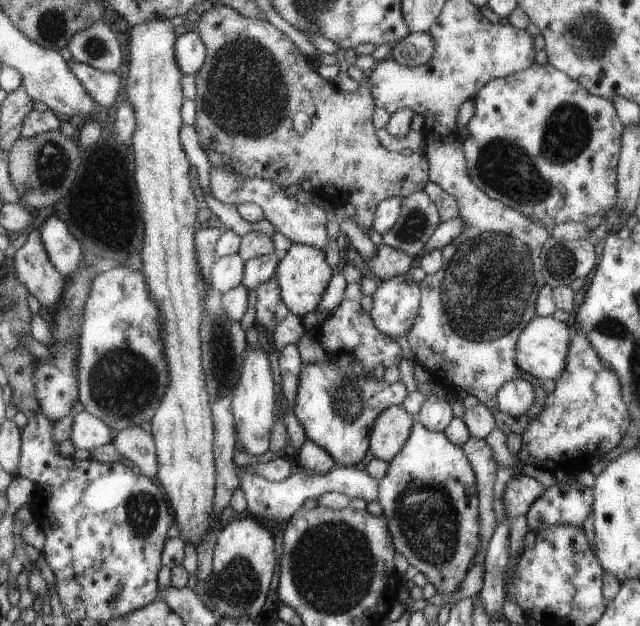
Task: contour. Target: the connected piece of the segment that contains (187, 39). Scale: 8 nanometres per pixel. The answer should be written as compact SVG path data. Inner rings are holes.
M186 31L179 35L173 50L179 71L183 75L194 76L205 57L205 46L197 31Z

